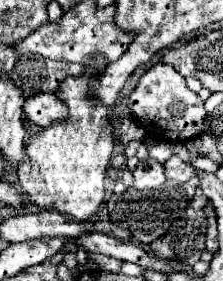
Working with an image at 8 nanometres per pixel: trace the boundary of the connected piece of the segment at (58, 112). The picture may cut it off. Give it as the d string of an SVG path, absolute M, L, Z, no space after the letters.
M38 93L26 99L24 103L24 113L28 117L28 121L40 125L40 127L48 127L52 125L52 121L60 121L64 119L64 105L56 101L54 93Z

